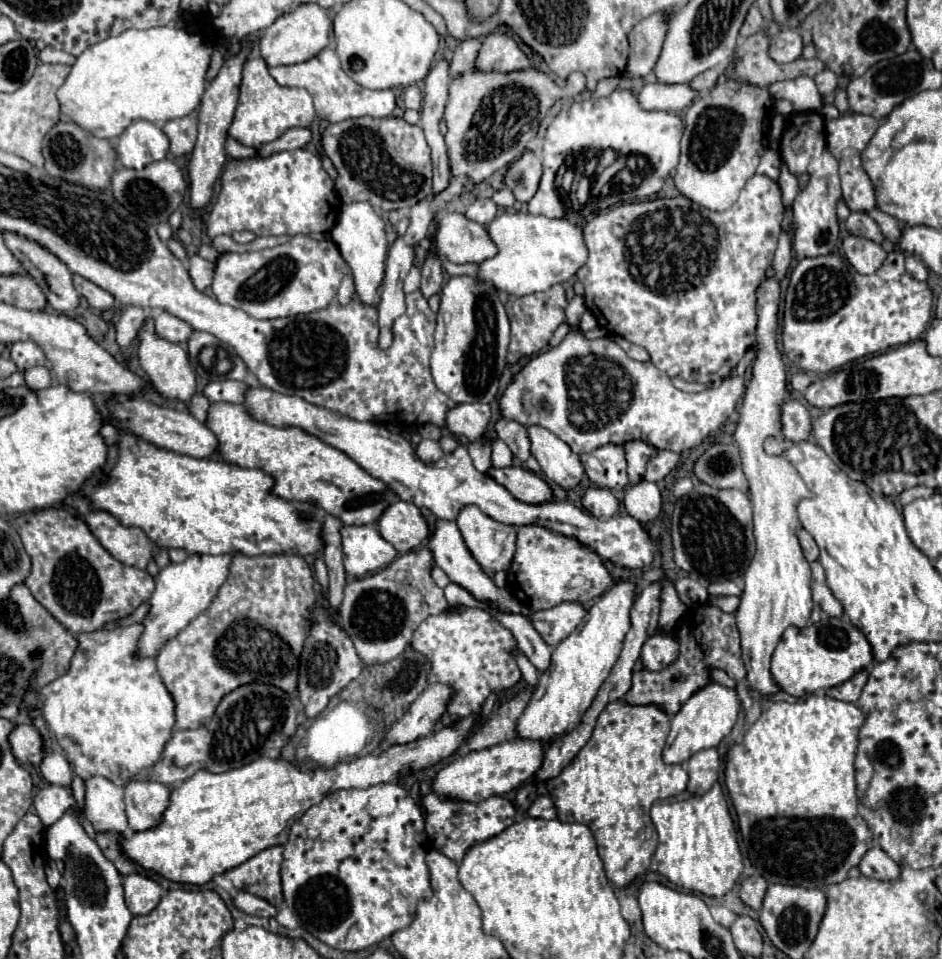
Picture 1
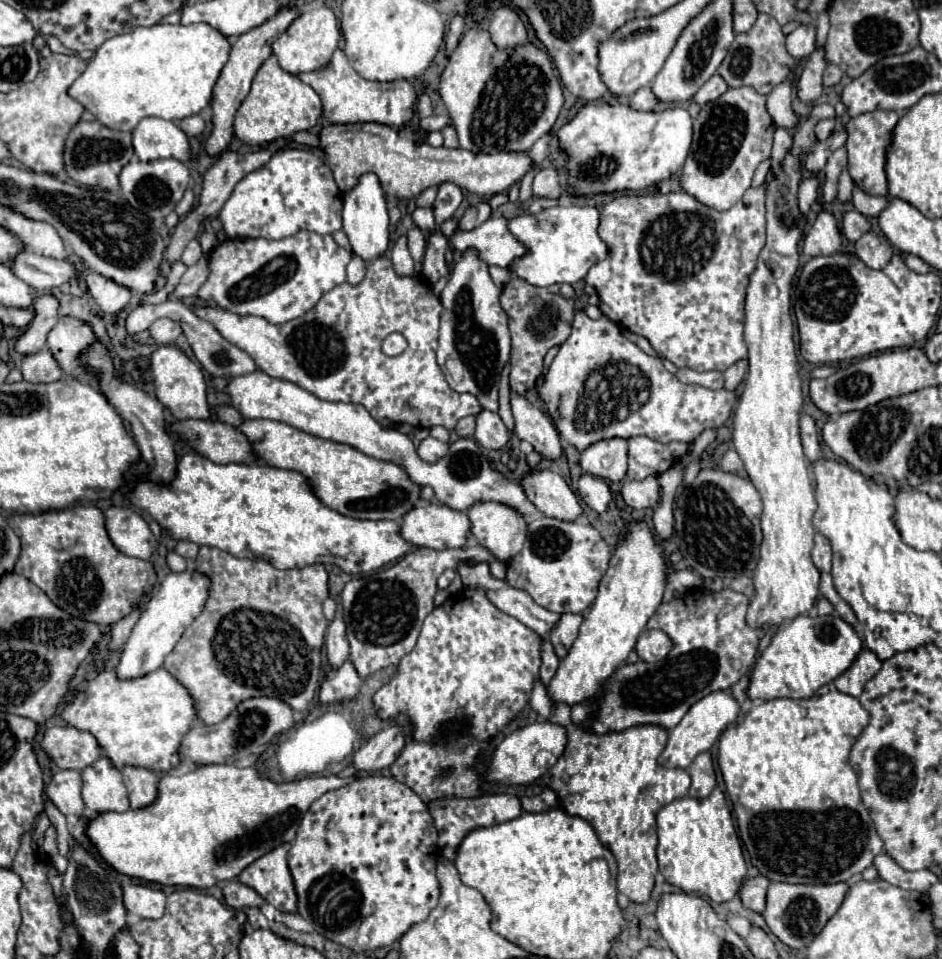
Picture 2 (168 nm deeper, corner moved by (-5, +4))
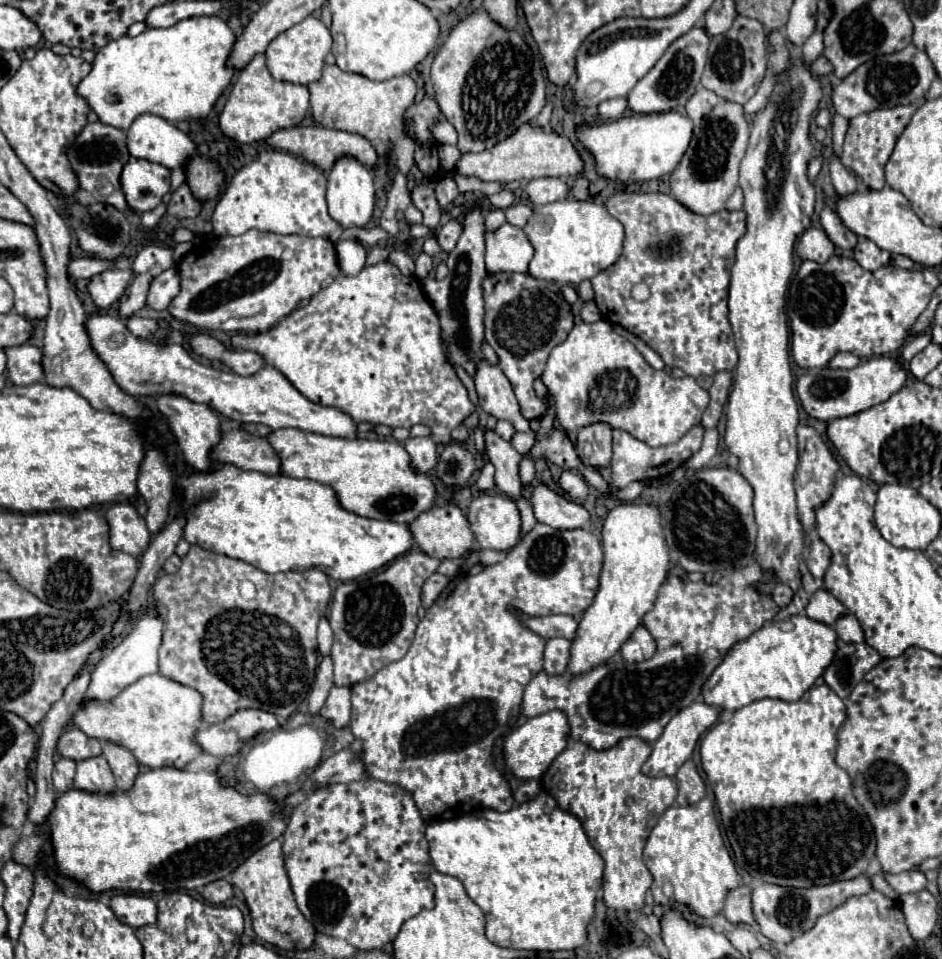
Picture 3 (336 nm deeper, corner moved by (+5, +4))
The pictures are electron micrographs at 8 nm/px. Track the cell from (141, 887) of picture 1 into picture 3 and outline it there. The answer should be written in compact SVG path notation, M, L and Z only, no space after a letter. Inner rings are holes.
M119 894L111 898L109 908L115 912L119 922L131 928L141 928L141 926L157 922L157 906L147 896Z

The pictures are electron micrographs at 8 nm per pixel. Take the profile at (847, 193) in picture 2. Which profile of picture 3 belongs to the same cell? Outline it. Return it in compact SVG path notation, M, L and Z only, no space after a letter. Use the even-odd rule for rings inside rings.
M833 116L833 150L835 154L839 156L841 154L841 146L843 146L843 138L845 138L845 132L847 132L847 126L849 126L849 120L845 120L843 116Z

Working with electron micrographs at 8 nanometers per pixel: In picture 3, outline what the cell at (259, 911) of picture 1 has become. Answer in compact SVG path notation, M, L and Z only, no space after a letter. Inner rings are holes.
M215 880L215 882L207 884L201 894L211 904L223 904L227 898L233 896L233 888L227 880Z

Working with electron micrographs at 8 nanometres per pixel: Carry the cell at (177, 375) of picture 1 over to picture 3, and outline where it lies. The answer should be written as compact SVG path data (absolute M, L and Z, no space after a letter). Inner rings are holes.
M159 396L157 408L167 418L167 424L171 428L173 436L177 438L177 444L179 444L187 464L197 472L211 470L211 466L213 466L211 450L221 440L221 422L219 422L217 414L207 404L193 404L193 402L185 400L183 396Z

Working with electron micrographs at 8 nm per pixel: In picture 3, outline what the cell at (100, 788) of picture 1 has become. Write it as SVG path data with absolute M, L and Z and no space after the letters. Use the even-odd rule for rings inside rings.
M105 756L77 762L73 786L85 788L87 792L115 792L115 778Z

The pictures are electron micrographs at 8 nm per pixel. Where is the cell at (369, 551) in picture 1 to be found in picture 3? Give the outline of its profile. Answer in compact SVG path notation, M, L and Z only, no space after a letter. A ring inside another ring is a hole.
M225 464L211 472L179 478L179 484L185 490L187 516L183 538L205 550L253 564L267 574L319 568L333 580L355 580L383 568L415 544L409 526L357 516L339 504L331 486L315 480L267 476Z

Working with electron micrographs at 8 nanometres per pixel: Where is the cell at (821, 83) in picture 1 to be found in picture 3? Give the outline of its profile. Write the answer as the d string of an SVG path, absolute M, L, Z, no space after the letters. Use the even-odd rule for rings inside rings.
M819 56L819 58L811 64L811 70L813 70L817 76L825 76L825 74L829 74L829 72L833 70L833 66L829 64L829 60L827 60L825 56Z

